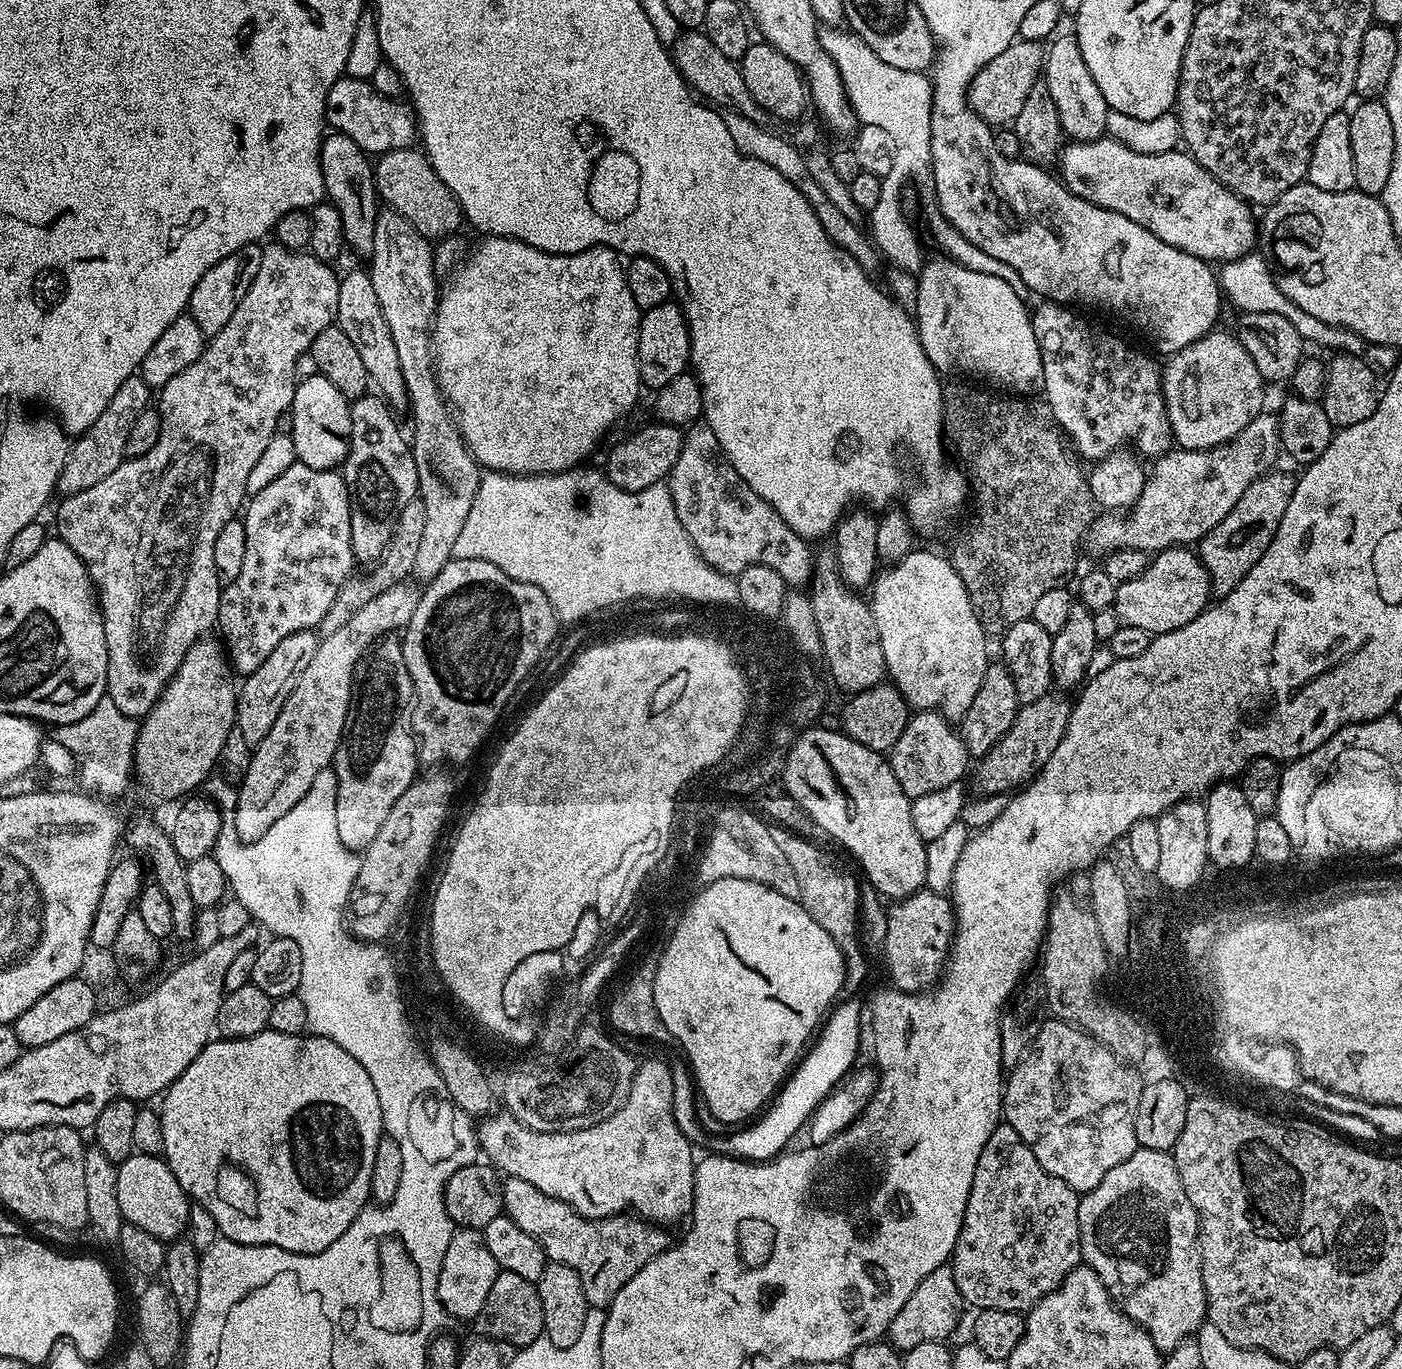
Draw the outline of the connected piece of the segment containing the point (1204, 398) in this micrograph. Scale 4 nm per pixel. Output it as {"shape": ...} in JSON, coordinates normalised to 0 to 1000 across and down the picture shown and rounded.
{"shape":[[[870,242],[862,243],[854,250],[849,250],[849,253],[835,258],[827,273],[827,287],[830,289],[837,322],[850,330],[876,324],[903,298],[903,279],[897,273],[894,262],[889,259],[884,245]]]}

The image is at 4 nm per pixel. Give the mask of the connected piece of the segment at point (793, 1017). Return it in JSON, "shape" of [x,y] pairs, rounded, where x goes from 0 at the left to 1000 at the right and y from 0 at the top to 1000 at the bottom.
{"shape":[[[531,641],[515,641],[506,646],[504,650],[501,650],[501,654],[496,656],[494,660],[494,666],[486,669],[484,676],[476,682],[472,695],[474,696],[471,697],[471,702],[468,701],[466,704],[466,735],[468,736],[472,747],[477,752],[479,759],[488,765],[496,794],[499,801],[502,800],[502,804],[505,806],[509,817],[514,818],[516,821],[524,821],[522,822],[530,822],[531,820],[536,819],[553,801],[555,795],[559,792],[566,778],[571,774],[575,763],[580,759],[586,743],[597,733],[602,720],[601,697],[598,694],[598,691],[595,691],[595,685],[592,685],[592,682],[589,682],[589,679],[586,679],[586,676],[583,676],[583,673],[581,673],[581,671],[578,671],[578,668],[575,668],[570,657],[561,655],[561,653],[556,652],[555,650],[551,649],[548,646],[534,644]]]}

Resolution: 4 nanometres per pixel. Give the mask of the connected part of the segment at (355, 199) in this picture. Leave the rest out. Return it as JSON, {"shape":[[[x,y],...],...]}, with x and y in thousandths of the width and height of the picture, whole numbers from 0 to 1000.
{"shape":[[[238,96],[228,104],[228,123],[232,144],[244,159],[248,183],[255,184],[260,188],[265,188],[267,183],[267,165],[272,152],[270,148],[267,120],[263,112],[259,111],[252,101],[247,101],[247,98]]]}

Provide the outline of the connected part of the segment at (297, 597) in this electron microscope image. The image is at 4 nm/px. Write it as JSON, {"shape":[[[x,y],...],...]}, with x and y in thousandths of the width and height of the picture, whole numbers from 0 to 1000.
{"shape":[[[212,337],[198,346],[193,355],[179,360],[173,379],[175,387],[175,405],[170,422],[159,427],[154,456],[166,489],[176,492],[184,489],[207,463],[228,459],[230,451],[233,451],[233,446],[235,446],[238,437],[241,437],[244,425],[252,420],[248,356],[242,344],[224,343]]]}

